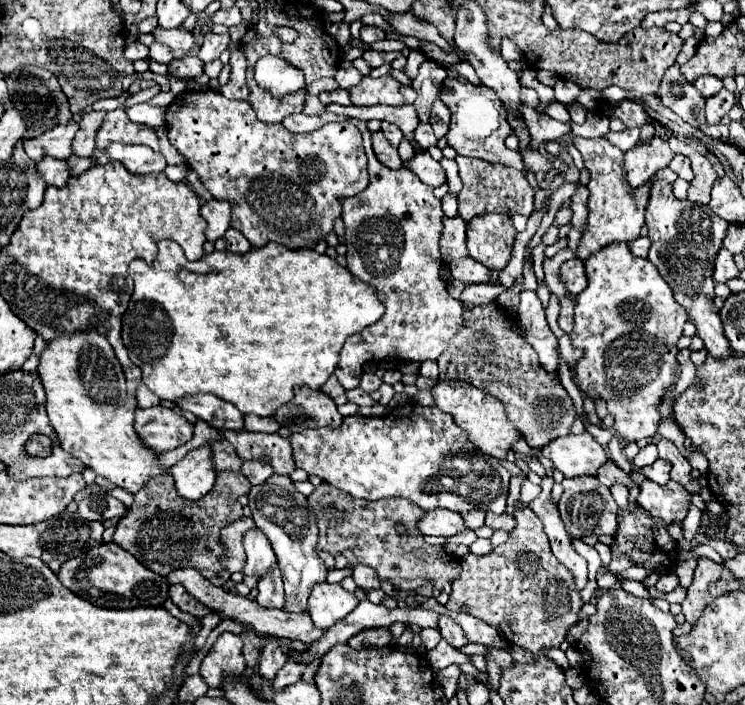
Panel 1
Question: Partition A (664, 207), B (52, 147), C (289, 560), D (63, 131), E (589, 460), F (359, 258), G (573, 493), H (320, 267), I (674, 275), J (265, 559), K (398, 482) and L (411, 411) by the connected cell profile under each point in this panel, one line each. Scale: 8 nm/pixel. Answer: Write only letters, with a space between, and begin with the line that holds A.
A I
B D
C
E
F
G
H
J
K L

